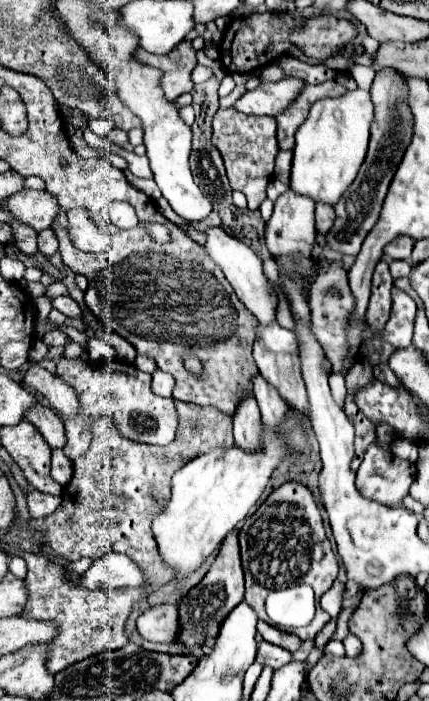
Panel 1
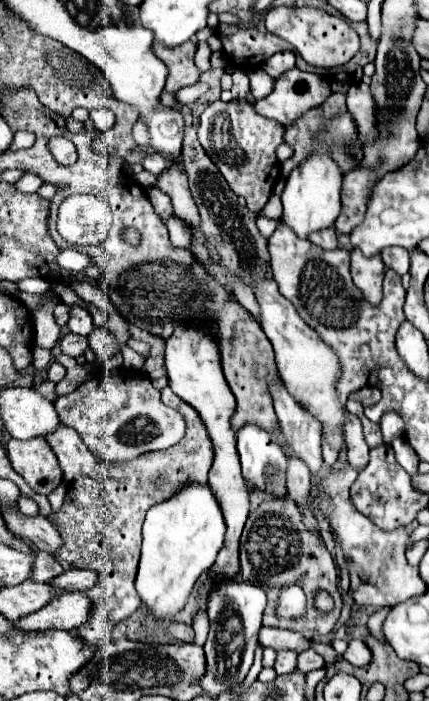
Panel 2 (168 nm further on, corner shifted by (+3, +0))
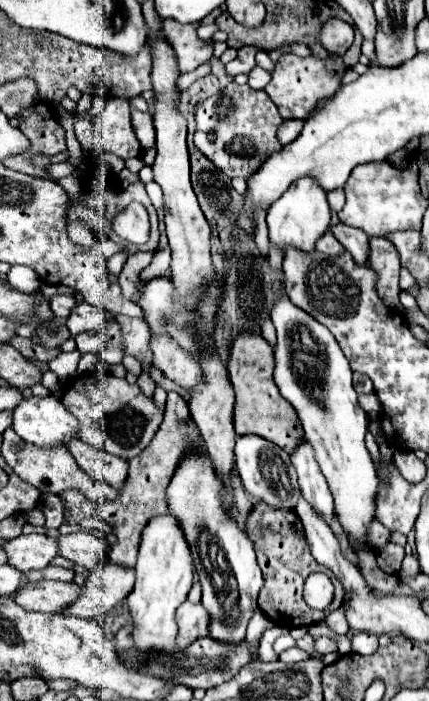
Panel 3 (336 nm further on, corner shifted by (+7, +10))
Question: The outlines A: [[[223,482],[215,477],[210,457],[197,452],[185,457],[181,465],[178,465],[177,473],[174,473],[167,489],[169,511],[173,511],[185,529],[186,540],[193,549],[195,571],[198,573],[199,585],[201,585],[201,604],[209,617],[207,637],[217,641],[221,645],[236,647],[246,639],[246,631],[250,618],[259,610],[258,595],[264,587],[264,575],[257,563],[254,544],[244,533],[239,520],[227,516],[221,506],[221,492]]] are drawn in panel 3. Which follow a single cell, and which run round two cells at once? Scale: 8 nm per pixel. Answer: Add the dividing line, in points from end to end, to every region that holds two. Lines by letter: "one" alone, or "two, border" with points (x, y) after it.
A: one

